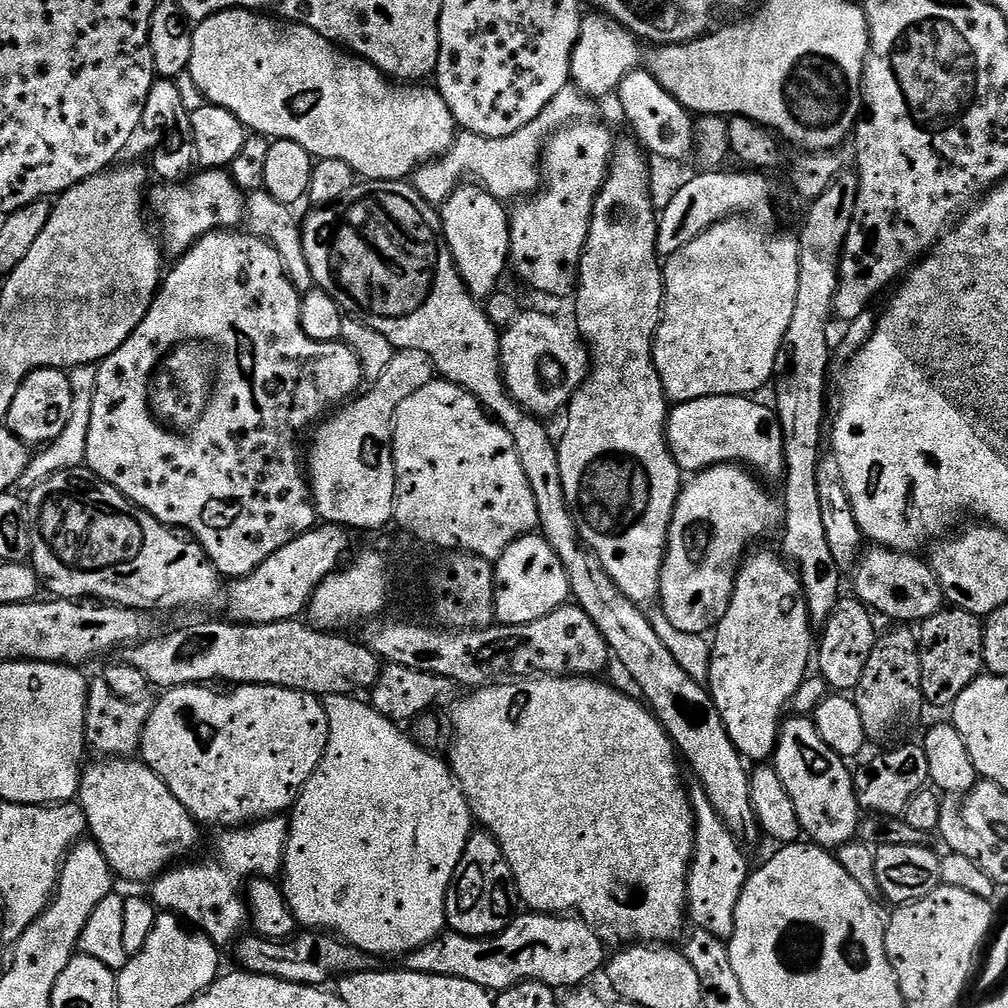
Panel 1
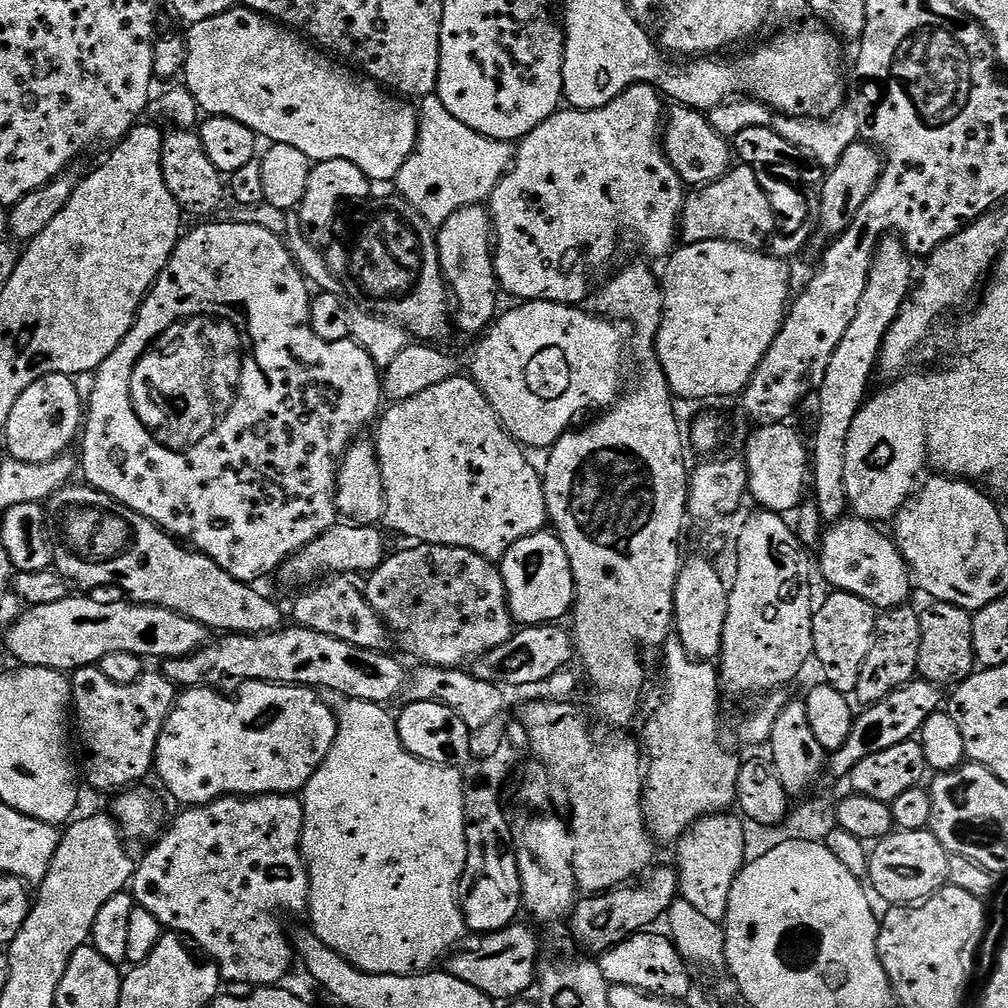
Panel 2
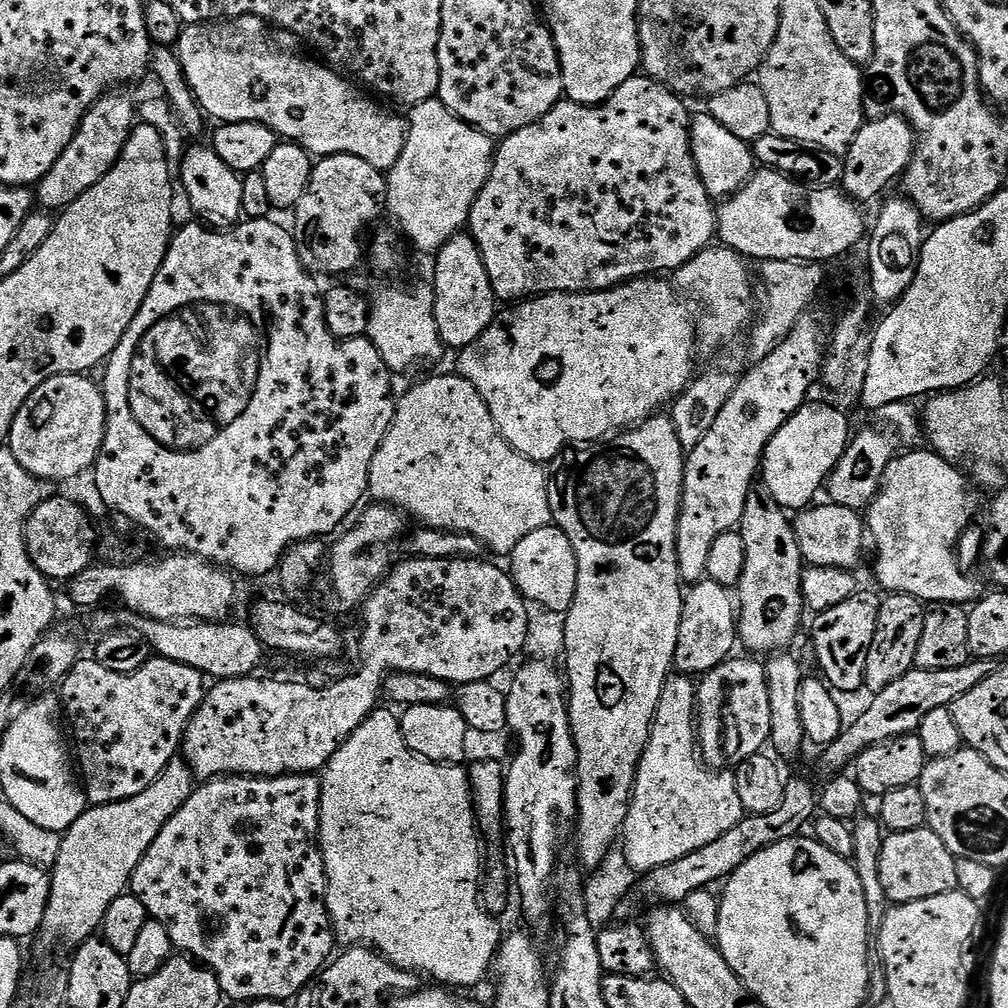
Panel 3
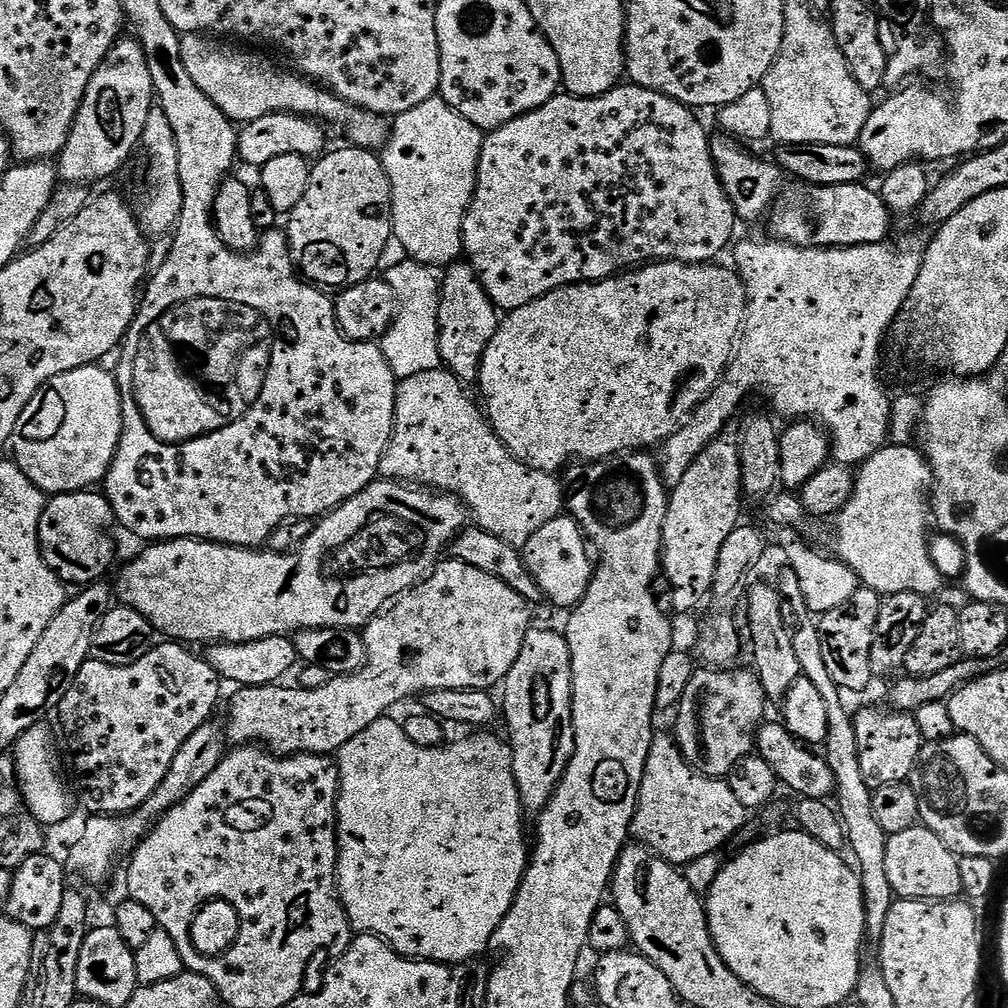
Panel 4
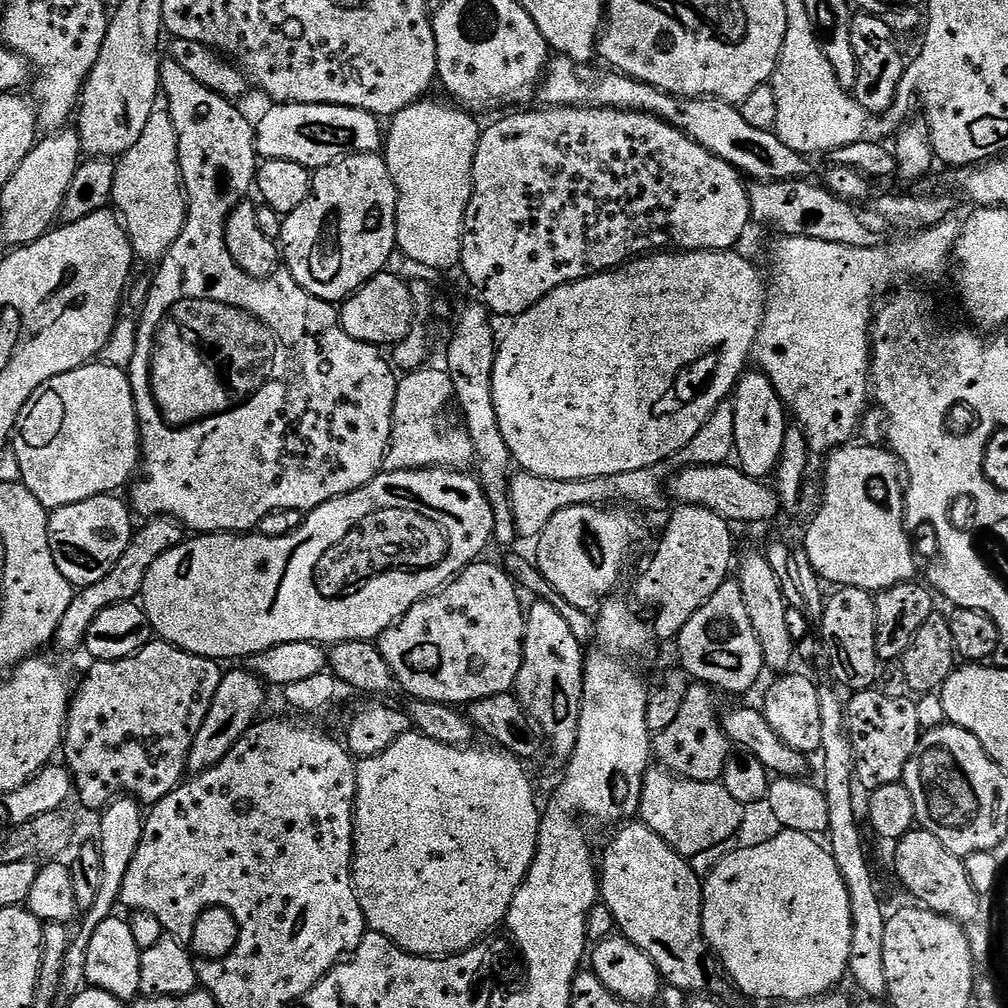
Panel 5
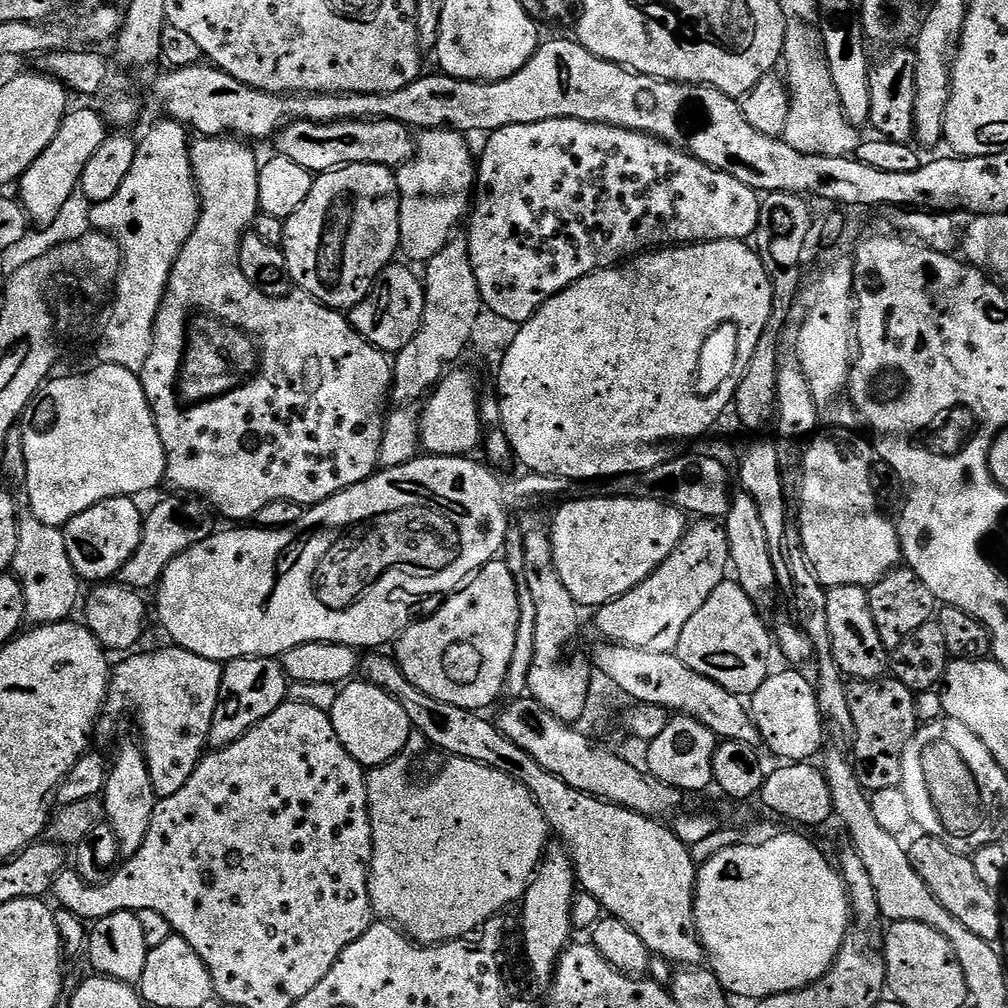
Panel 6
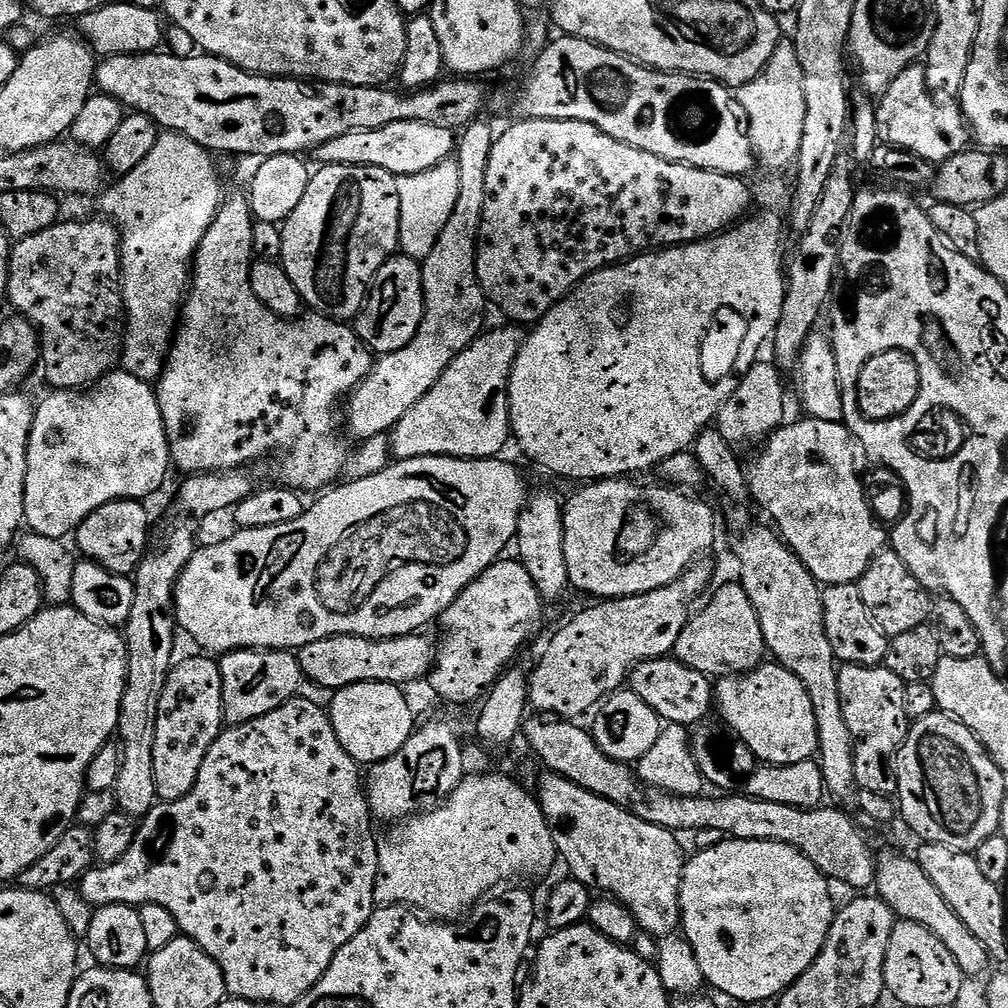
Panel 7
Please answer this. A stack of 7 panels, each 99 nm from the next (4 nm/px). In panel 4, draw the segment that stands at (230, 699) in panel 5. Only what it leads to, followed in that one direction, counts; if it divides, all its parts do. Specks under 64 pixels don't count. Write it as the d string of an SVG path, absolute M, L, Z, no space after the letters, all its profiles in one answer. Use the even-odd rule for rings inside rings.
M216 722L204 724L186 742L182 742L182 750L178 750L178 758L170 762L170 770L166 778L162 778L162 786L142 807L136 811L128 813L126 816L93 816L87 817L88 821L84 824L84 829L80 832L80 837L72 844L72 849L68 852L66 864L69 869L72 868L84 880L89 880L92 884L100 884L108 876L108 871L112 868L112 859L119 852L127 853L135 849L137 843L144 839L150 831L150 822L155 822L168 812L175 804L180 804L189 794L195 790L224 759L226 755L226 732L223 727L220 728Z

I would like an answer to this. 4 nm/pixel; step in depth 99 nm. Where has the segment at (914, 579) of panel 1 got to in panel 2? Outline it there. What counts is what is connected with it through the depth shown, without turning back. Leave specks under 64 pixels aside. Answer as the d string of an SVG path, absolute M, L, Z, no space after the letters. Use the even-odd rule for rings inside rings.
M859 518L837 520L832 528L823 533L818 545L818 572L837 592L849 592L866 602L873 604L877 610L902 608L909 603L914 593L914 581L908 564L896 541L891 535L883 532L883 527L873 521Z

